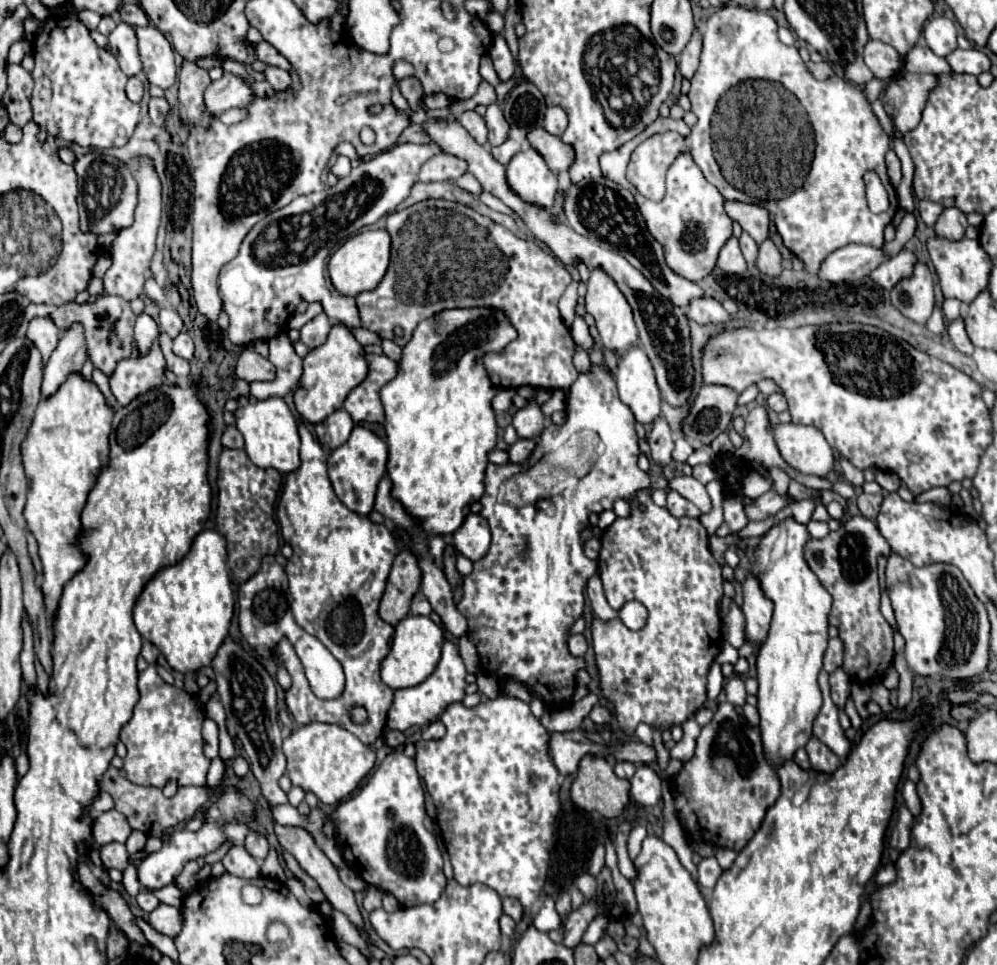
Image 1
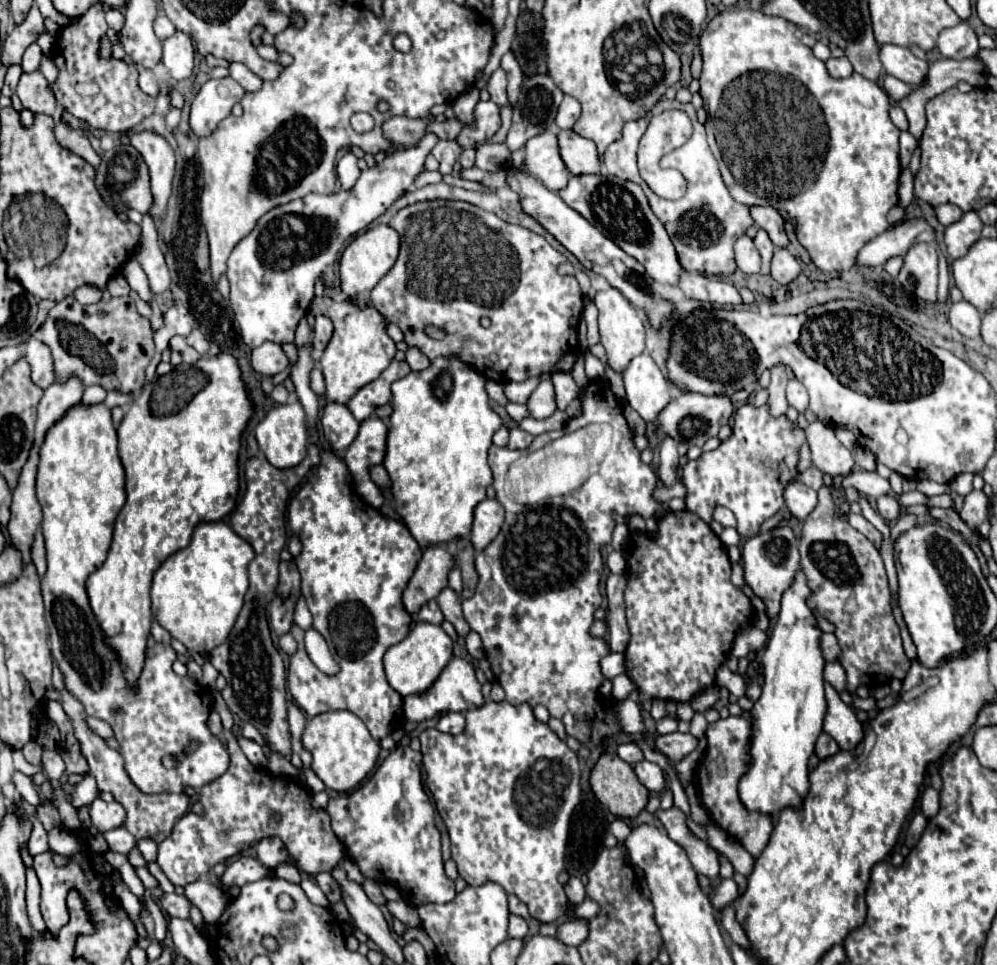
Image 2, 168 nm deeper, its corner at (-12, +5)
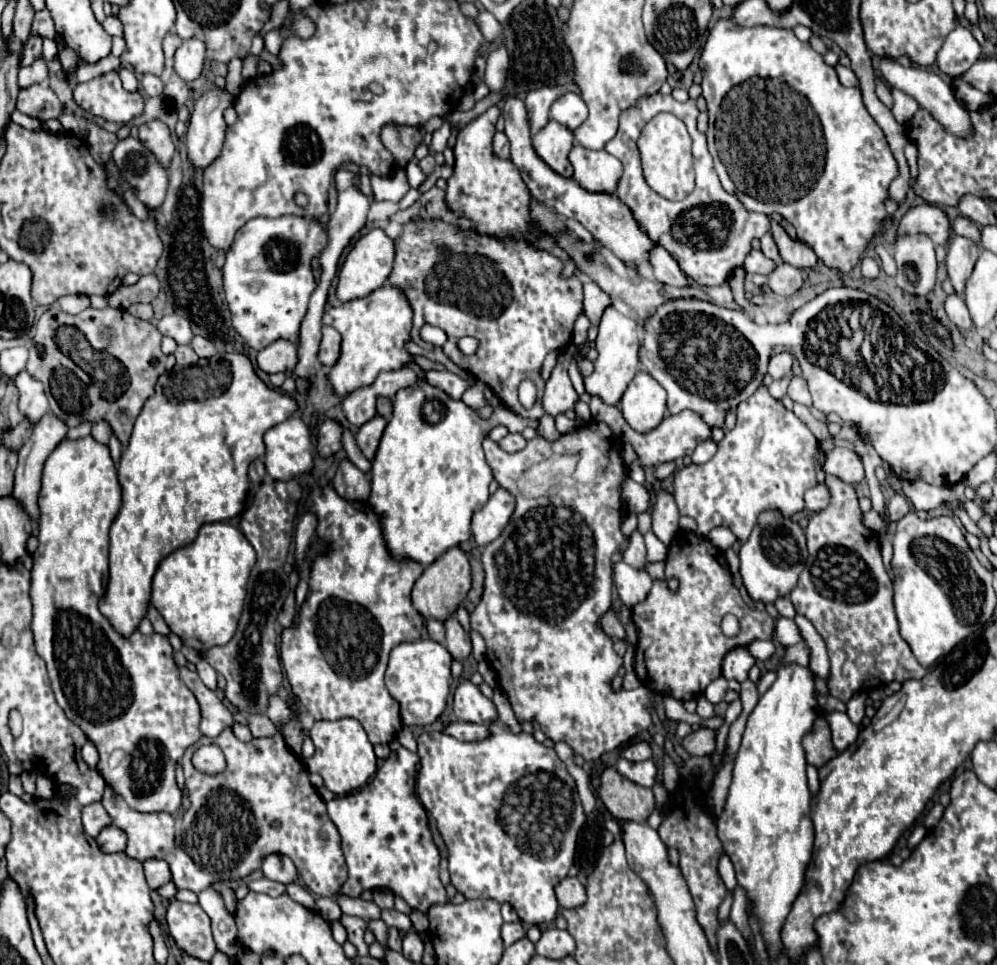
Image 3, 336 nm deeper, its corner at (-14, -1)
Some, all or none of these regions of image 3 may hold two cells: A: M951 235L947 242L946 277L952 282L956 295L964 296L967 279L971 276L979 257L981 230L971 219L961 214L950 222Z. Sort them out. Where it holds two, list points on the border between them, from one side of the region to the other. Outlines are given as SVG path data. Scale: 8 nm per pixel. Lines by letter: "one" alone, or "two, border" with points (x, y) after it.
A: two, border (953, 234), (961, 234), (974, 239), (978, 243)

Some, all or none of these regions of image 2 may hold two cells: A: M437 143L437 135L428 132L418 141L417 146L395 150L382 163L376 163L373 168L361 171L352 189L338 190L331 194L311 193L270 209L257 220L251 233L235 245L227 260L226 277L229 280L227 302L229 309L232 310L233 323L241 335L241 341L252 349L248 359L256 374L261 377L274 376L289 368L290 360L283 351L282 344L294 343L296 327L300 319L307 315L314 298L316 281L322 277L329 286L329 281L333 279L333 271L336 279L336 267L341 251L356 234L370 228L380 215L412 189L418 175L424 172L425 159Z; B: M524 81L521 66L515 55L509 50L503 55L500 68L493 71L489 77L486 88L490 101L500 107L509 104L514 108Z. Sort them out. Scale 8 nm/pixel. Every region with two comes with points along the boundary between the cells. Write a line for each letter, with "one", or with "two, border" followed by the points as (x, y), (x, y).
A: two, border (281, 344), (265, 340), (252, 349)
B: two, border (500, 68), (506, 76), (507, 84), (505, 91), (508, 103)

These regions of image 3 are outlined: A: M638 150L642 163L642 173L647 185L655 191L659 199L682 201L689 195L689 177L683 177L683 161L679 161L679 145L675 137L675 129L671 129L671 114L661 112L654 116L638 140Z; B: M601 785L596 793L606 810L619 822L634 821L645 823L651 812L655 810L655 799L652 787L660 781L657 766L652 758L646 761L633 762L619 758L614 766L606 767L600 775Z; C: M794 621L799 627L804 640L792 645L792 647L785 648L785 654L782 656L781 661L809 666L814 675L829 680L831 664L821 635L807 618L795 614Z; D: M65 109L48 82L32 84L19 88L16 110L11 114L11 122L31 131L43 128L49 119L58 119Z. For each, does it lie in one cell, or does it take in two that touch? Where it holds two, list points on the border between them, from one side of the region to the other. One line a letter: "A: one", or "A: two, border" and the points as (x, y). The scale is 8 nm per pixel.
A: one
B: two, border (613, 766), (634, 782), (651, 788)
C: two, border (805, 639), (806, 644), (810, 648), (808, 665)
D: two, border (16, 109), (37, 118), (42, 123)

